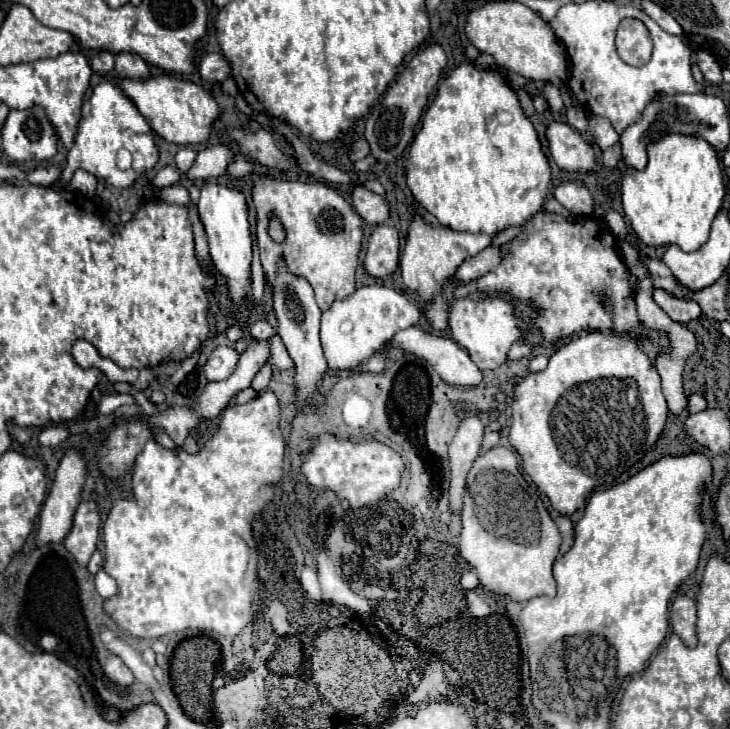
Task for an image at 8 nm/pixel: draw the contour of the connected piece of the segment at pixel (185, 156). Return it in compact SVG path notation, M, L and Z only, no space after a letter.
M180 148L178 154L174 156L174 160L176 160L176 168L178 168L182 174L186 174L186 172L192 168L194 160L196 160L196 152L190 150L190 148Z

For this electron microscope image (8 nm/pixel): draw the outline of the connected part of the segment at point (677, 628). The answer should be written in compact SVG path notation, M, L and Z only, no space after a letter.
M678 596L672 602L670 626L672 626L674 634L678 634L688 648L694 648L694 644L698 642L696 620L698 620L698 616L696 616L696 602L690 600L688 596Z

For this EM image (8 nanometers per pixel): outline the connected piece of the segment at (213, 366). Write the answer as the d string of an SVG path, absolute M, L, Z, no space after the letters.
M218 346L218 348L214 348L210 358L204 364L206 378L210 382L212 380L226 380L234 372L234 368L236 368L238 356L240 356L240 352L234 350L232 346Z

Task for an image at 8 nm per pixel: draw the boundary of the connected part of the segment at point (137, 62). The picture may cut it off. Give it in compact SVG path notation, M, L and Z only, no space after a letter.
M118 54L114 72L122 78L132 78L132 80L150 78L150 68L138 54Z

